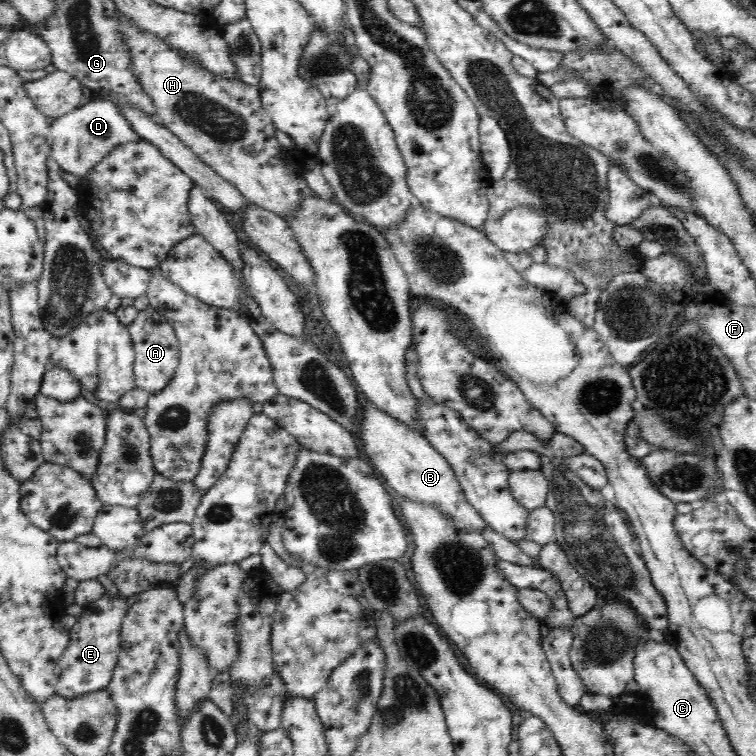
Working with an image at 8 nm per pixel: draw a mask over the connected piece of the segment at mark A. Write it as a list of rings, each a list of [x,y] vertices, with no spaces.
[[[153,306],[139,312],[136,321],[128,328],[135,350],[135,387],[151,394],[159,393],[172,380],[179,365],[176,333],[163,314]]]

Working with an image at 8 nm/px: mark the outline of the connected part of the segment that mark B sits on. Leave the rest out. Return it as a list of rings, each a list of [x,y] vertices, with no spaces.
[[[369,400],[367,405],[361,408],[358,421],[364,452],[380,470],[386,484],[394,488],[402,498],[422,504],[436,504],[437,510],[445,514],[458,530],[482,532],[486,528],[487,522],[467,501],[454,469],[423,434],[382,412]]]

